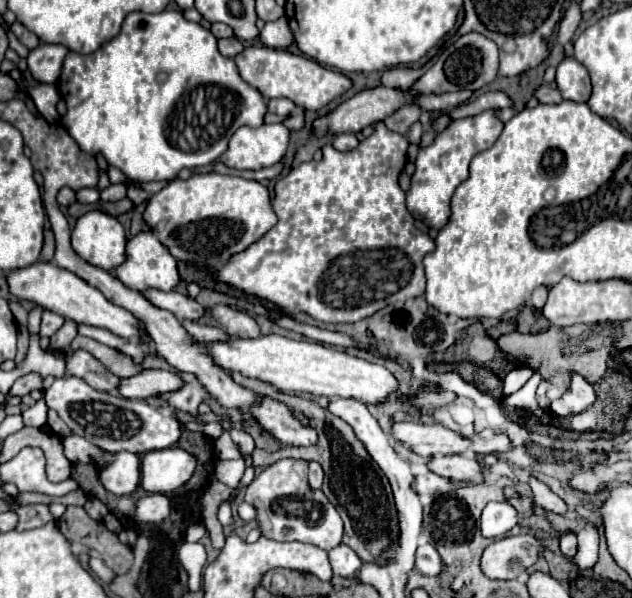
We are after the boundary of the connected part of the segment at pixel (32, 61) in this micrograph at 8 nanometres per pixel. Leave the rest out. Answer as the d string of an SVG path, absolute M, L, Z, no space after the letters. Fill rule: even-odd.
M40 44L28 54L28 70L38 82L56 84L66 52L60 44Z

